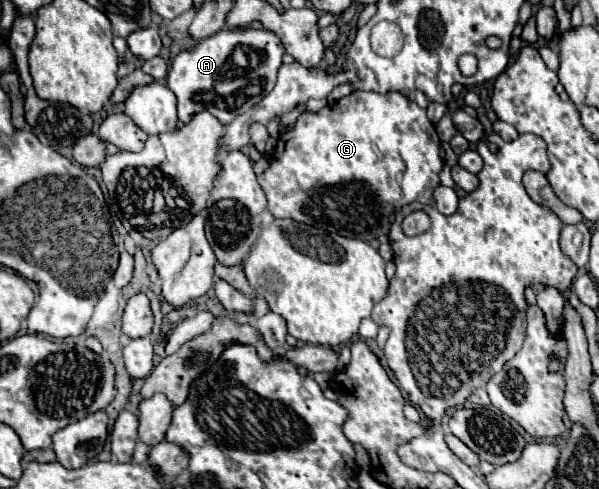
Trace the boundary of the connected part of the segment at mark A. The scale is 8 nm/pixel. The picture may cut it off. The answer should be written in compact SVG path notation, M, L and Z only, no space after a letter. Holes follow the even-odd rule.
M221 30L199 44L195 44L189 50L183 50L177 54L171 62L171 70L167 74L167 86L173 90L173 94L179 100L177 112L179 112L179 122L187 124L197 112L209 110L223 126L231 124L239 114L247 112L251 106L259 104L265 94L273 90L273 84L277 82L277 70L281 66L285 48L279 42L275 32L269 30ZM237 46L249 46L253 50L265 52L261 64L255 70L247 70L243 76L229 74L227 64L231 64L233 50ZM213 92L213 94L207 94Z

